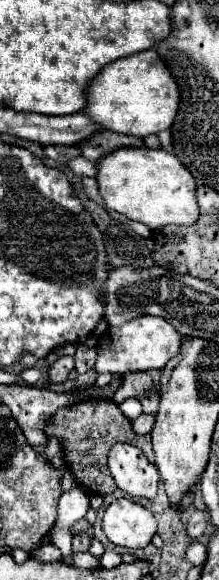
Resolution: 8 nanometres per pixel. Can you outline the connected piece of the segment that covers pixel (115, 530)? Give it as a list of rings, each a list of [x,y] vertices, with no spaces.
[[[130,498],[112,502],[102,518],[102,528],[116,546],[138,550],[146,548],[156,534],[156,518],[150,510]]]

